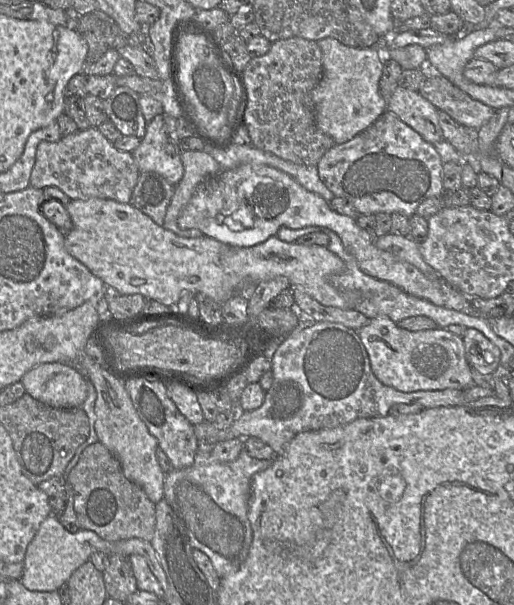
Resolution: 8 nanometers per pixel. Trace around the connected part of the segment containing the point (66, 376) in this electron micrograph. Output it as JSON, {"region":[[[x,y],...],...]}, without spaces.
{"region":[[[59,362],[32,368],[21,383],[27,394],[53,408],[79,408],[88,396],[86,378],[70,365]]]}

